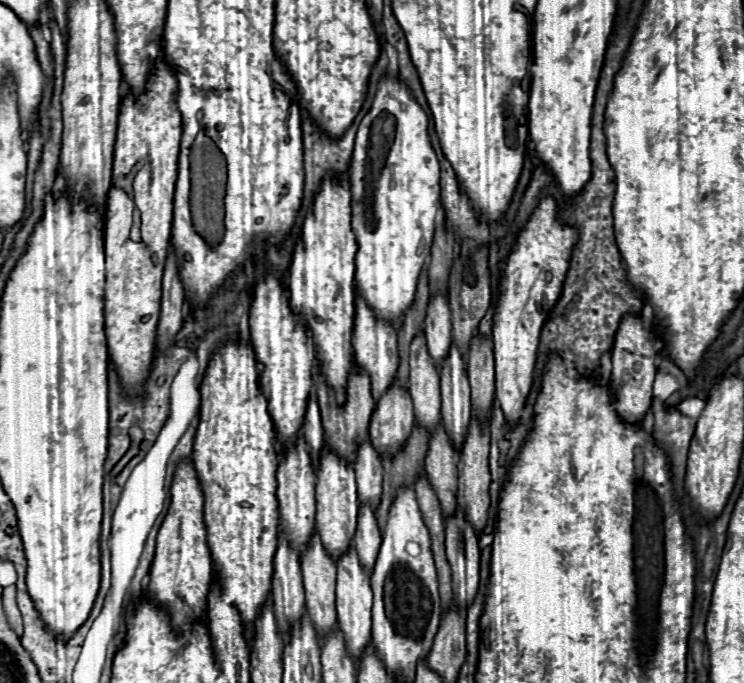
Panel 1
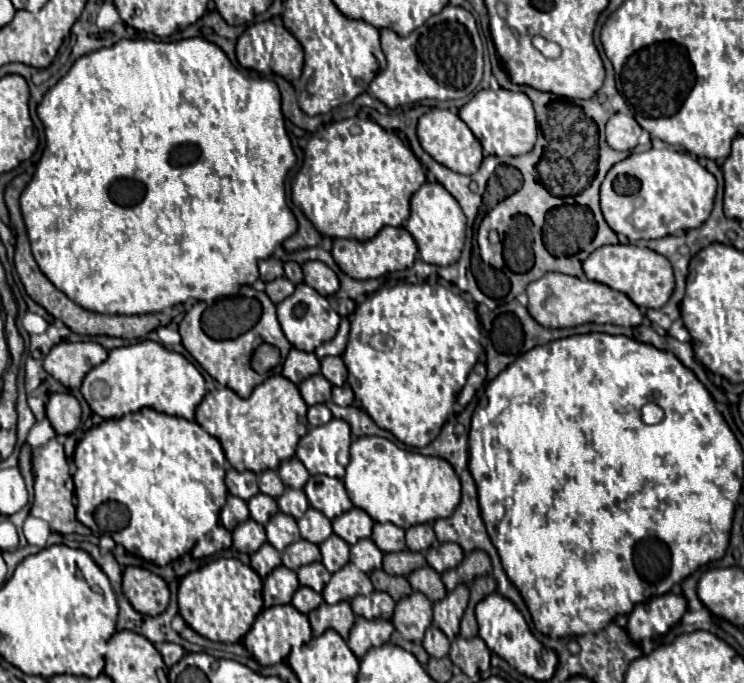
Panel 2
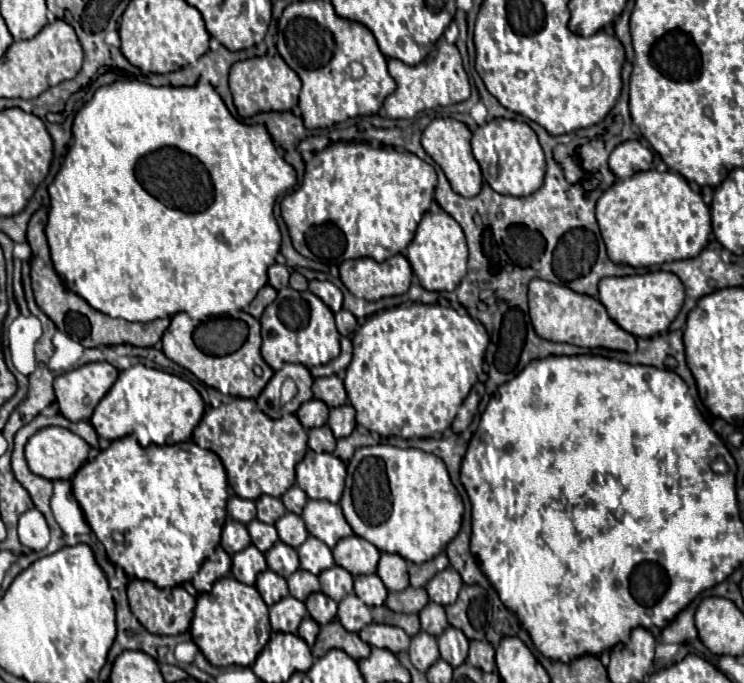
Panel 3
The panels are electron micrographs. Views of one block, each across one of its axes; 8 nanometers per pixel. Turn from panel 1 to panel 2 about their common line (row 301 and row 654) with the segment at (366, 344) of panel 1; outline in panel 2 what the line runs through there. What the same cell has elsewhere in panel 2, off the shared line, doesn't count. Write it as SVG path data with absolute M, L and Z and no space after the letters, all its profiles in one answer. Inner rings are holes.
M358 616L346 642L348 642L350 650L358 658L362 658L370 648L376 648L380 644L386 644L390 640L392 630L394 630L394 626L392 626L390 620L384 620L384 618L366 620L366 618Z

